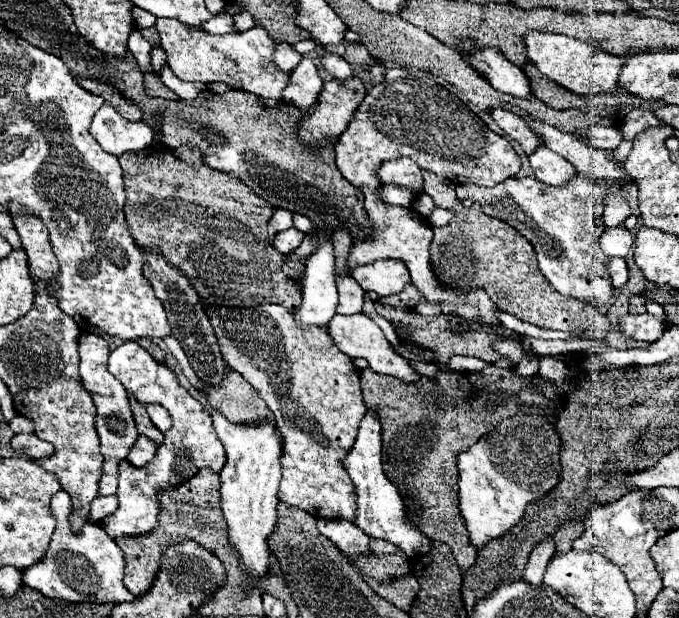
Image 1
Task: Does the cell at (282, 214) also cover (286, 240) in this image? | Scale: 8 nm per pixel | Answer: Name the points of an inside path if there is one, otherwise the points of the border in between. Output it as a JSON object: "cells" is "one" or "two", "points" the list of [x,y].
{"cells":"two","points":[[271,240],[272,238],[275,238],[275,234],[280,233],[281,231],[286,231],[287,229],[293,227]]}

